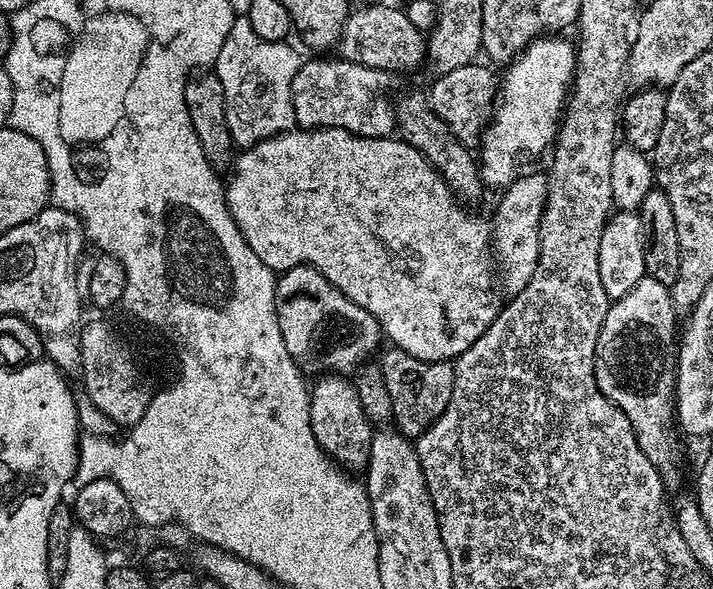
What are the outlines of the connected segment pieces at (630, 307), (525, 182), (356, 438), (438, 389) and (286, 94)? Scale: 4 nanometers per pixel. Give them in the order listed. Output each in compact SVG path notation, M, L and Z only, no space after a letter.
M643 276L622 298L611 301L608 305L606 322L602 322L602 330L598 334L594 374L602 394L618 410L626 414L631 422L634 434L638 438L638 446L642 446L642 454L650 458L650 462L660 472L665 485L672 486L676 480L676 464L680 452L676 449L677 433L668 427L674 424L674 397L676 395L676 354L678 351L678 314L672 305L672 293L669 285L654 282L654 278Z
M523 173L499 193L500 201L496 204L496 213L490 216L492 250L498 261L498 280L503 291L504 288L508 291L509 297L518 295L526 286L526 282L534 278L534 266L538 266L540 253L541 218L547 193L547 173Z
M324 374L310 388L308 421L318 446L344 470L367 469L374 425L362 410L355 383L344 374Z
M395 346L389 349L384 357L379 357L378 363L386 382L386 390L390 390L392 420L404 436L419 438L438 419L442 410L446 410L450 402L450 394L454 390L452 364L447 360L414 358L414 354L406 354Z
M246 14L237 15L218 58L212 65L222 83L226 104L227 128L233 143L241 149L251 148L258 141L293 129L296 115L290 86L302 63L302 56L289 41L267 42L259 38Z

